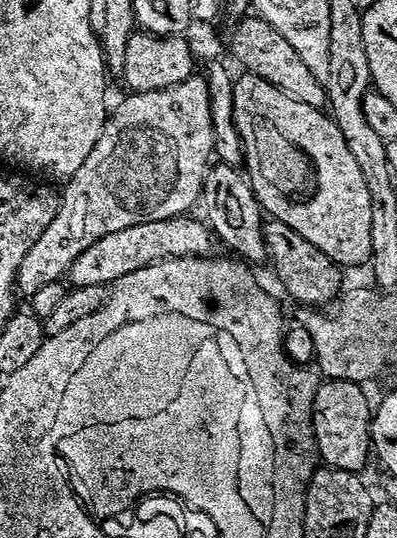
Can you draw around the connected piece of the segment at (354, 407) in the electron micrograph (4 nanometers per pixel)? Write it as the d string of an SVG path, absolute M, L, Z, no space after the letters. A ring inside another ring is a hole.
M329 379L317 387L314 397L314 439L318 445L318 457L325 465L337 470L358 472L366 462L366 457L371 457L372 443L370 440L370 420L372 417L372 402L366 399L366 394L361 385L344 379Z

